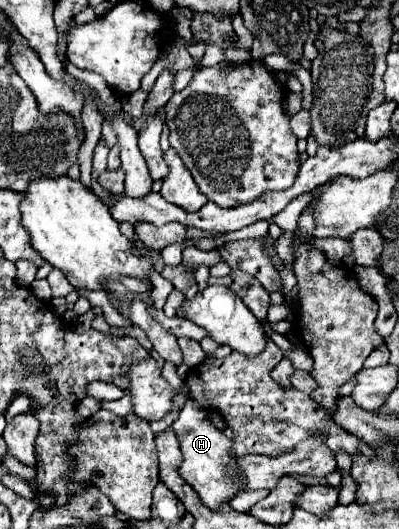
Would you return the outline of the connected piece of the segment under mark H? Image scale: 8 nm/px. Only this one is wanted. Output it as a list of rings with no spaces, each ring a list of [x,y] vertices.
[[[187,398],[185,406],[179,410],[179,416],[171,424],[171,428],[179,440],[179,450],[183,456],[177,470],[195,488],[195,492],[209,508],[219,508],[219,504],[227,502],[233,494],[239,492],[239,488],[231,488],[231,480],[223,476],[223,464],[231,464],[229,438],[207,420],[205,408],[201,408],[193,398]]]

